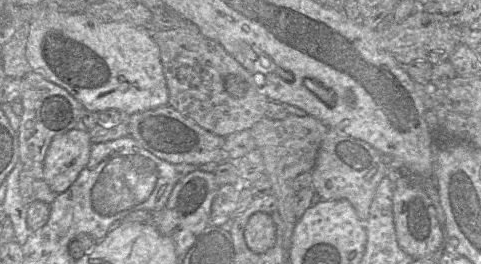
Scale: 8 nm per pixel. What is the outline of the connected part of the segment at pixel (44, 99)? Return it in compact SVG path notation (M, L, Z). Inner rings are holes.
M33 71L21 78L20 102L23 111L19 116L20 122L17 131L19 161L23 168L43 168L43 161L52 139L81 127L81 118L85 108L64 88Z

